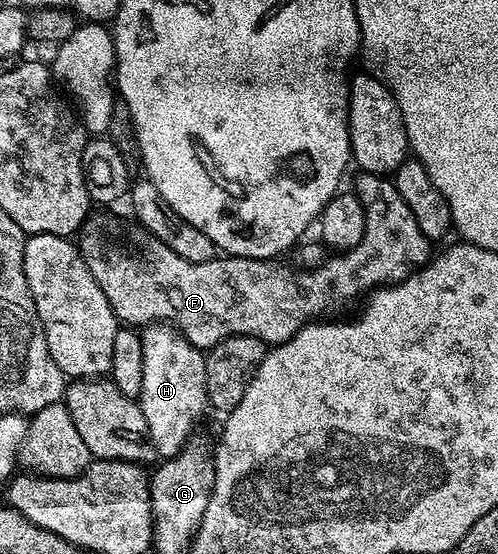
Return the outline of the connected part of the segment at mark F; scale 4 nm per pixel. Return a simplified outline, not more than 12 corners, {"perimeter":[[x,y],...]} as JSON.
{"perimeter":[[359,172],[364,239],[316,269],[76,237],[126,327],[273,347],[432,260],[393,180]]}

